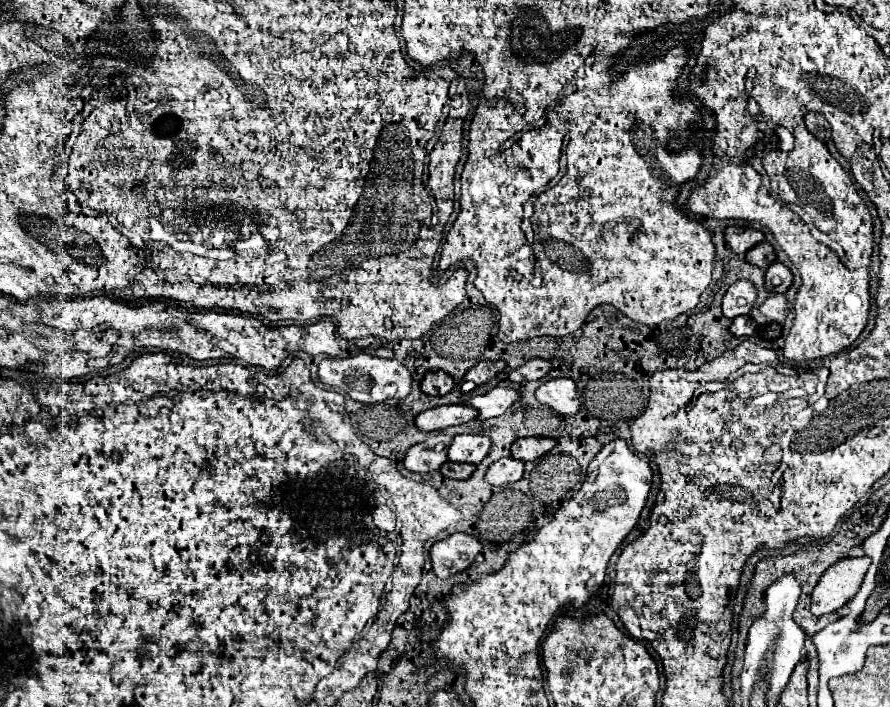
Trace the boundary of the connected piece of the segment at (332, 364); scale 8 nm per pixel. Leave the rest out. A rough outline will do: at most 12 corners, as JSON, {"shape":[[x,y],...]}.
{"shape":[[369,354],[327,358],[323,384],[347,390],[361,404],[411,392],[399,360]]}

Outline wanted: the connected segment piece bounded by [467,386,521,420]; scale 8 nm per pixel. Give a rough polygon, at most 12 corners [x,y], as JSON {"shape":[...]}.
{"shape":[[499,386],[467,404],[479,420],[505,414],[521,392]]}

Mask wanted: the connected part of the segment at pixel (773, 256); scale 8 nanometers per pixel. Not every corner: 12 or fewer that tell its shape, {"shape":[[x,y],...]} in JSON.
{"shape":[[757,244],[747,252],[747,262],[767,268],[777,262],[771,244]]}

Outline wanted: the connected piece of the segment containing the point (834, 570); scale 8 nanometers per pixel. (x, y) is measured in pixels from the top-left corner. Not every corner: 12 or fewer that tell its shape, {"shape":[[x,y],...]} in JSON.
{"shape":[[843,558],[813,590],[811,612],[823,616],[859,592],[871,558]]}

